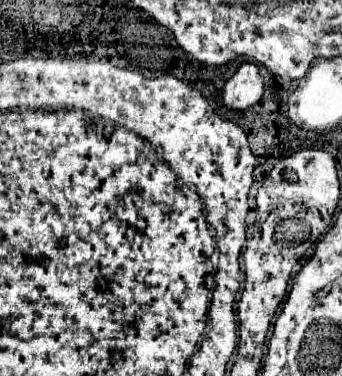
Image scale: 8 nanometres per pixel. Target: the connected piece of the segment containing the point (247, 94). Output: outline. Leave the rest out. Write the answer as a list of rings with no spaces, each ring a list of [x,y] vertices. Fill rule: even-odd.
[[[243,62],[225,82],[223,102],[233,110],[247,110],[263,98],[263,76],[251,62]]]

